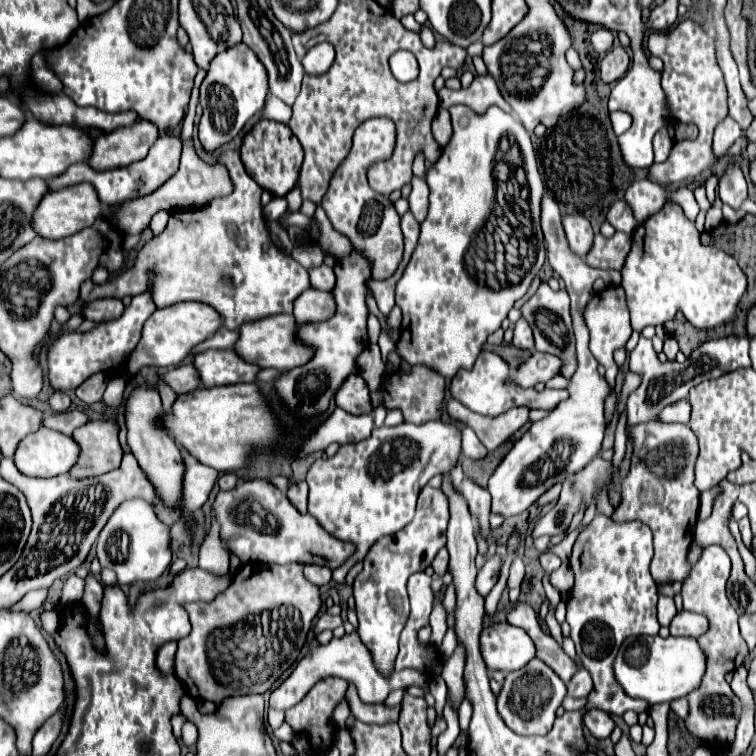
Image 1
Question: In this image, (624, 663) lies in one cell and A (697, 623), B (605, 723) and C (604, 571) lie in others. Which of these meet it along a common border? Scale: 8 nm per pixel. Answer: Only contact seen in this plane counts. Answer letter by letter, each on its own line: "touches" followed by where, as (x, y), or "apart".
A: touches (685, 635)
B: apart
C: touches (615, 674)

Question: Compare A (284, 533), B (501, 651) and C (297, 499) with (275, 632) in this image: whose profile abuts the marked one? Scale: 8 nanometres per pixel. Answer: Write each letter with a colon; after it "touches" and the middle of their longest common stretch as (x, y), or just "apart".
A: touches (283, 564)
B: apart
C: apart

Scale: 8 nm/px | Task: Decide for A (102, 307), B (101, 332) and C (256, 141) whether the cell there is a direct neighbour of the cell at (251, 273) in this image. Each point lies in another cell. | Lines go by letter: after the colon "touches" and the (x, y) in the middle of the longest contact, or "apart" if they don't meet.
A: touches (103, 297)
B: touches (151, 295)
C: touches (247, 172)

